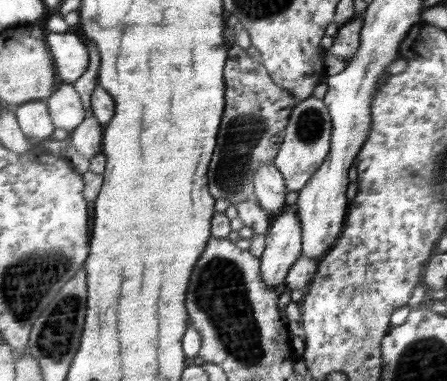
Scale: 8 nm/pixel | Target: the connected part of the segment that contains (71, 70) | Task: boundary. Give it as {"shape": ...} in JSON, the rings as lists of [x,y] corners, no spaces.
{"shape":[[[50,33],[47,42],[55,56],[60,79],[66,84],[73,84],[82,77],[89,63],[86,43],[74,33]]]}

